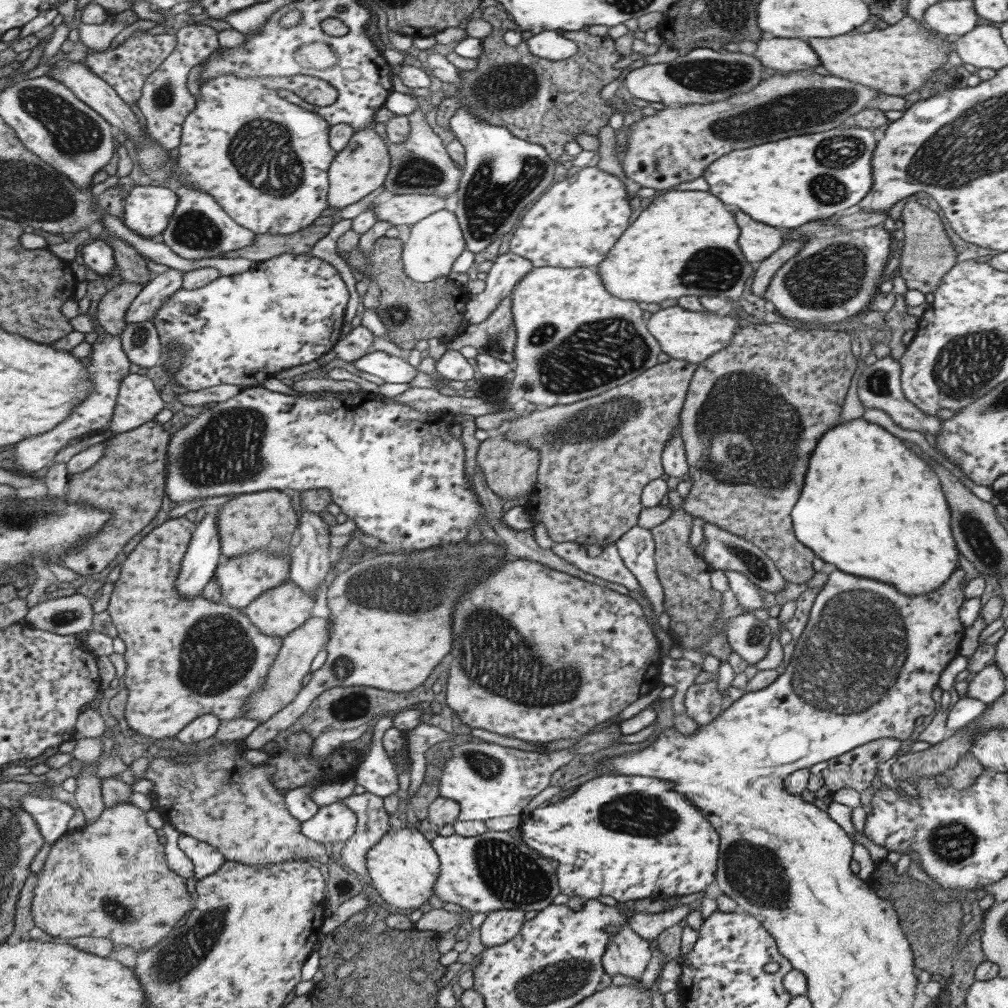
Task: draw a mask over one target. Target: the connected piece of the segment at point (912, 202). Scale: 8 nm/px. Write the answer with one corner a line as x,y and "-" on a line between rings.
914,197
903,204
900,218
903,227
899,235
903,247
896,273
905,280
907,289
919,290
923,294
933,292
940,278
955,264
954,246
943,231
943,222
939,221
939,214
932,208
917,203

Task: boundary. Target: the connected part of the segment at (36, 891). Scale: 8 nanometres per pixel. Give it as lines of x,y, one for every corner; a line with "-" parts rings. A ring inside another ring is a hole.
122,802
110,807
104,807
101,814
93,822
89,822
79,829
68,830
63,833
62,836
50,845
49,852
46,855
41,872
37,877
35,888
33,889
29,910
34,927
43,930
44,934
53,937
56,941
78,937
107,938
114,946
125,946
124,948
131,948
138,953
155,946
161,939
169,935
169,932
174,929
175,924
181,918
184,919
192,910
190,894
187,893
186,889
186,880
167,868
163,854
164,846
159,843
157,837
154,829
147,825
147,821
145,821
145,811
130,802

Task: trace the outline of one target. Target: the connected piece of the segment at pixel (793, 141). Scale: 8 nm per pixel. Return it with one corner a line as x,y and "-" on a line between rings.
835,125
829,131
815,132
813,134
801,134
799,136
791,136
789,138
782,138
775,142
765,142
757,146
748,146
741,150
732,150
717,160
707,165
702,170
702,177
708,184
708,191
714,194
724,205
730,209
735,206
737,210
745,212
751,216
755,222
762,222
767,226
775,228
798,228
806,222
815,220
825,220
832,217
837,212
841,212
857,204
869,192
872,185
871,176
871,157
876,141
873,139
873,133
868,129
855,129
855,136
861,138
861,142
865,144
863,148
863,156
855,160
855,168
851,166
843,166
843,168
823,168
817,160
815,160
815,148
821,140
825,140
831,134
849,134
849,129
841,128

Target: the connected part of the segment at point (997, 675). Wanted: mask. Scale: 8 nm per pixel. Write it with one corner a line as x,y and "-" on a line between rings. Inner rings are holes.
994,664
988,665
969,680
965,697
985,703
991,702
1004,693
1004,680
1005,676

